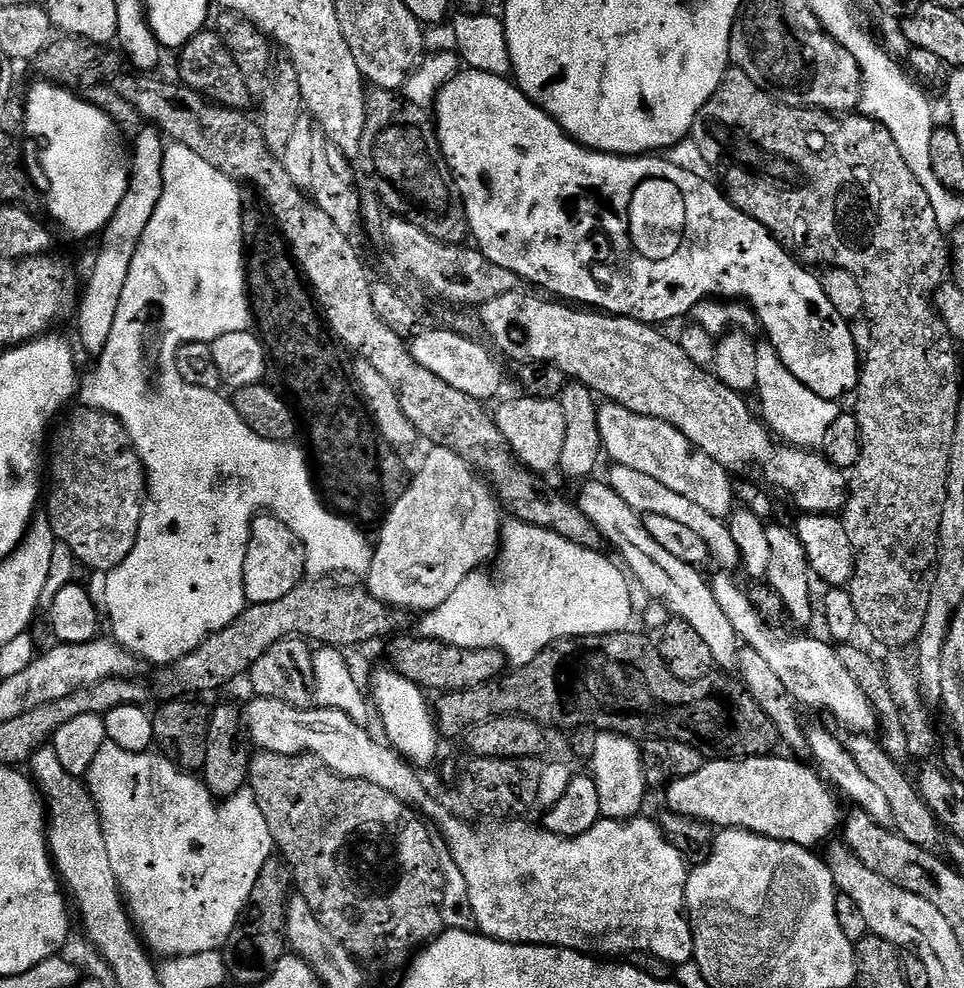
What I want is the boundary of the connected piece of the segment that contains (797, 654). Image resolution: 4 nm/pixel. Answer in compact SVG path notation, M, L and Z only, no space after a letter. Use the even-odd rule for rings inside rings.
M720 570L714 578L711 577L710 583L715 602L730 620L738 638L745 645L758 649L762 654L762 658L782 681L782 686L794 702L810 708L828 710L842 725L852 728L848 730L853 733L873 733L878 726L878 717L869 700L862 694L861 688L854 681L853 675L846 670L839 651L829 641L818 641L811 636L770 640L764 632L763 617L759 609L750 602L747 593L734 584L731 576L729 571Z

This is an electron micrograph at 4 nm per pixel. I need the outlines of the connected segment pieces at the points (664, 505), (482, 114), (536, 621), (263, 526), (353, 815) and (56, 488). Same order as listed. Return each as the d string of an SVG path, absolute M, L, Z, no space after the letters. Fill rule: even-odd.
M619 466L612 469L614 469L613 472L606 476L607 483L636 513L644 516L662 514L662 518L671 518L673 522L679 522L680 525L694 530L694 534L698 534L698 538L706 542L711 559L717 560L725 569L732 570L735 564L737 566L741 563L739 548L731 537L729 525L723 519L715 517L714 514L708 514L695 502L690 502L690 499L684 498L682 494L676 494L673 490L667 489L657 479L650 478L647 474Z
M462 70L453 80L440 91L434 105L434 123L436 135L440 142L440 151L444 154L445 165L457 176L454 180L458 189L459 199L462 201L462 215L466 221L467 231L476 229L472 235L475 247L484 253L484 257L502 270L510 270L520 276L521 281L537 284L545 288L545 293L559 298L564 302L571 302L576 306L587 306L592 310L599 310L613 316L629 316L632 320L641 320L644 324L653 326L664 326L667 320L676 320L679 316L687 317L692 307L697 306L705 298L719 298L722 300L737 300L745 297L751 308L764 328L769 340L769 345L775 349L776 355L784 368L788 368L788 360L796 356L796 364L816 364L816 368L840 368L840 372L852 372L852 390L859 384L860 380L860 355L855 348L854 340L850 330L849 320L844 318L844 312L838 308L838 304L832 300L829 292L821 286L819 277L810 274L804 267L800 266L780 245L777 237L772 235L766 227L757 220L743 217L742 234L734 235L732 240L722 241L716 238L715 232L708 228L707 220L713 220L716 224L724 224L738 216L738 209L727 195L713 181L699 180L694 174L672 165L667 158L661 158L656 154L645 154L642 156L617 156L606 152L598 152L585 148L583 144L577 144L568 133L560 129L552 117L534 103L525 92L520 91L511 79L501 76L489 75L487 71L468 72ZM820 320L828 320L828 328L820 328Z
M517 519L508 523L502 528L500 553L495 561L496 573L487 576L484 570L471 572L453 590L450 598L446 598L446 602L425 613L420 624L420 634L425 639L465 650L498 649L504 653L509 665L525 668L534 662L542 649L550 647L556 640L565 640L568 636L601 636L622 632L629 627L632 592L628 589L629 577L624 572L625 577L606 557L599 556L599 551L570 542L557 532L535 528Z
M257 515L250 525L250 535L242 552L245 601L249 605L278 602L278 598L290 594L290 590L296 588L301 579L300 574L302 575L302 556L290 529L275 515Z
M263 750L255 754L257 756L253 760L247 761L246 784L254 792L275 847L290 869L291 879L292 876L296 879L295 891L309 903L313 914L340 912L340 908L344 908L344 912L364 912L364 908L392 912L392 916L380 916L380 920L376 920L376 924L388 924L392 932L332 932L331 937L345 945L359 961L366 962L369 969L377 968L380 972L398 967L400 960L407 961L417 949L435 940L442 931L442 925L440 908L436 905L432 852L423 834L414 825L404 824L405 809L400 801L377 784L368 784L365 780L345 780L307 754L283 756ZM359 792L360 800L340 800L343 796L356 796ZM408 915L416 919L416 928L408 928L408 920L404 917Z
M79 410L56 433L53 431L50 436L50 444L52 440L52 489L47 489L46 500L48 496L48 507L46 513L50 523L52 523L53 534L55 534L57 541L65 544L72 551L75 559L85 564L88 568L108 568L104 570L112 570L115 564L121 562L122 558L129 555L132 549L132 543L136 540L136 531L141 524L140 510L142 507L142 487L144 484L143 469L141 467L140 459L137 457L133 447L128 441L123 425L113 416L109 416L106 412L99 412L93 410Z

